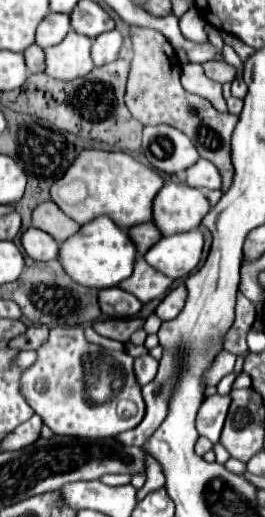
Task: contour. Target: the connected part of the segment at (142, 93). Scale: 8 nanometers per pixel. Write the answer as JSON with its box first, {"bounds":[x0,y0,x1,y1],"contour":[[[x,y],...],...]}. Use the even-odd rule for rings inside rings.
{"bounds":[126,26,238,190],"contour":[[[130,26],[130,40],[132,40],[132,62],[130,74],[126,80],[126,106],[138,122],[144,126],[150,124],[168,124],[182,130],[196,146],[200,158],[210,160],[222,174],[222,190],[230,188],[232,182],[232,160],[230,160],[230,136],[238,122],[234,114],[220,114],[214,106],[196,94],[190,94],[180,84],[180,66],[178,56],[170,42],[156,30]]]}

